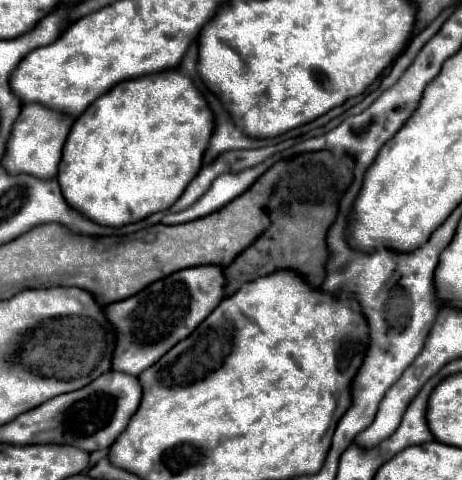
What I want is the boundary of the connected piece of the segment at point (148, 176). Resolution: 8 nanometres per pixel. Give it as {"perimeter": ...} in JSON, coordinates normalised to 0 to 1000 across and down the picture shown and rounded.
{"perimeter":[[[392,142],[258,171],[236,196],[210,204],[154,267],[123,363],[132,400],[162,438],[175,438],[210,467],[266,471],[301,463],[323,446],[361,438],[431,363],[461,267],[465,242],[439,192]]]}

